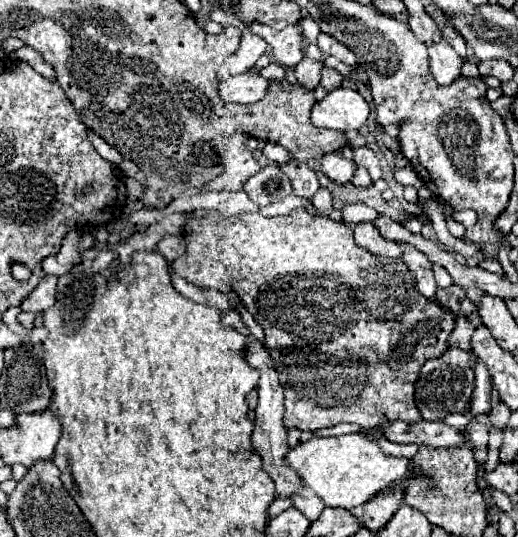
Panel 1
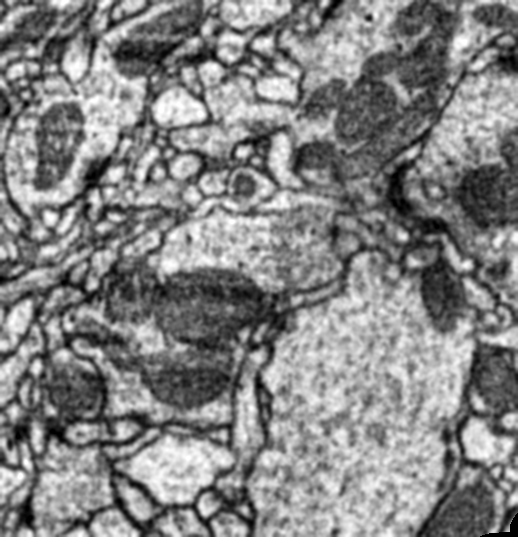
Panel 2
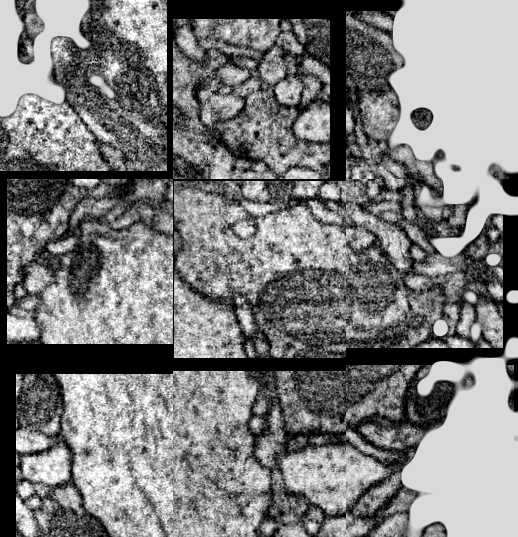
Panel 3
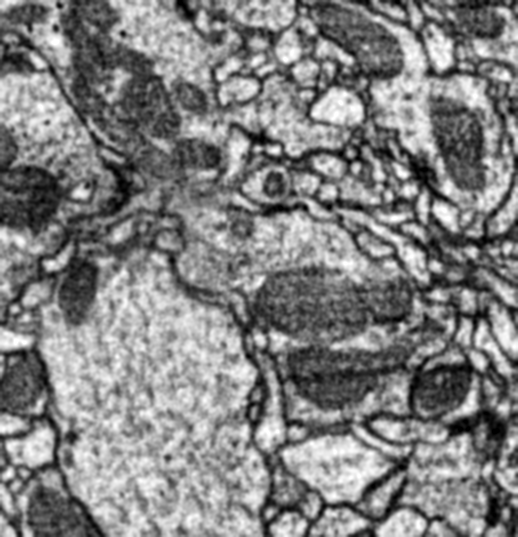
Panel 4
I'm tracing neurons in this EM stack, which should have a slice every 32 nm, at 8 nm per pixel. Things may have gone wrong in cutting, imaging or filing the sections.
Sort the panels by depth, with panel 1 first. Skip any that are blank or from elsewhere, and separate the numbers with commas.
1, 2, 4, 3

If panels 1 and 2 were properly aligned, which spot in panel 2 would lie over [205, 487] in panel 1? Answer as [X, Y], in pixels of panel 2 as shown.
[312, 487]

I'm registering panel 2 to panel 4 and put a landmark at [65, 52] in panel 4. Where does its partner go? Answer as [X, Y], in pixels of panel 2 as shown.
[452, 52]

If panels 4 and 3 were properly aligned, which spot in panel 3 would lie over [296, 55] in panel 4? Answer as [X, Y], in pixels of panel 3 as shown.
[280, 73]

